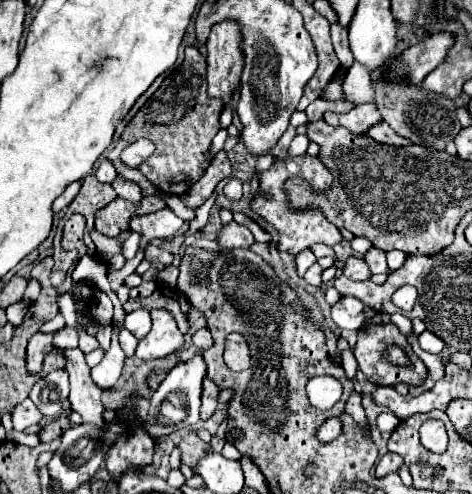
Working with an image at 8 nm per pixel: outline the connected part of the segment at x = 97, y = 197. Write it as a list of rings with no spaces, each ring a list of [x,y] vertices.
[[[88,174],[86,178],[84,178],[84,182],[82,182],[82,188],[80,188],[80,192],[78,192],[78,196],[72,200],[71,204],[68,207],[68,210],[66,211],[65,215],[62,218],[62,221],[59,223],[54,240],[56,240],[56,236],[60,234],[60,246],[61,246],[61,224],[63,221],[65,222],[67,220],[67,214],[70,213],[78,213],[82,214],[84,218],[86,219],[86,233],[88,231],[88,227],[94,227],[94,217],[95,213],[100,210],[100,208],[103,208],[104,206],[107,206],[112,200],[114,200],[117,197],[116,192],[114,192],[114,188],[110,186],[110,184],[102,184],[102,182],[98,182],[92,174]]]

